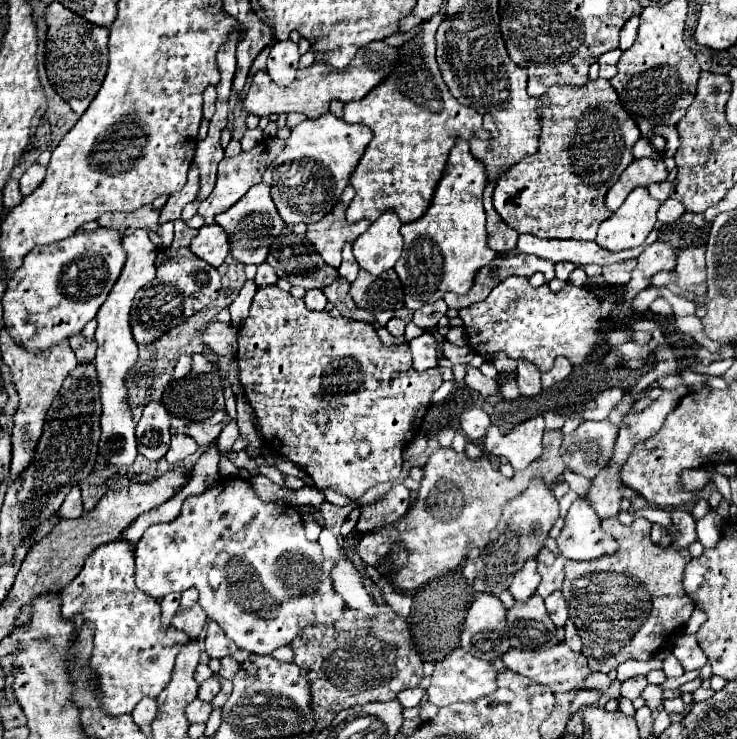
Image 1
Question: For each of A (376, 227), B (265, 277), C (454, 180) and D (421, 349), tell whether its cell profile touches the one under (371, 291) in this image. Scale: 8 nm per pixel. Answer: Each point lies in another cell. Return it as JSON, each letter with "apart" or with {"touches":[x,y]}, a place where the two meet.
{"A":{"touches":[375,274]},"B":"apart","C":{"touches":[401,286]},"D":"apart"}

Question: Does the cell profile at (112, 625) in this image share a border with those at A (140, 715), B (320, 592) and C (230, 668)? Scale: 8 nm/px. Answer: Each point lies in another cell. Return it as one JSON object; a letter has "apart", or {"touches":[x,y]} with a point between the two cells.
{"A":{"touches":[141,700]},"B":{"touches":[135,582]},"C":"apart"}

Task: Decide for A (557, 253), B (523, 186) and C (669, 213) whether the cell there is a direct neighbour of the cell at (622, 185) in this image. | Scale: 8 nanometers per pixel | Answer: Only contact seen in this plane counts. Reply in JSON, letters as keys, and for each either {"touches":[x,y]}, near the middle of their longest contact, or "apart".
{"A":"apart","B":{"touches":[611,187]},"C":"apart"}

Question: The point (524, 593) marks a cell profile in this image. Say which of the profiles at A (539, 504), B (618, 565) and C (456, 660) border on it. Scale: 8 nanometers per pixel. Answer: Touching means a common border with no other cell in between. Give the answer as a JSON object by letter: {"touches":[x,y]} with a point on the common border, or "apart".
{"A":{"touches":[519,570]},"B":"apart","C":"apart"}

